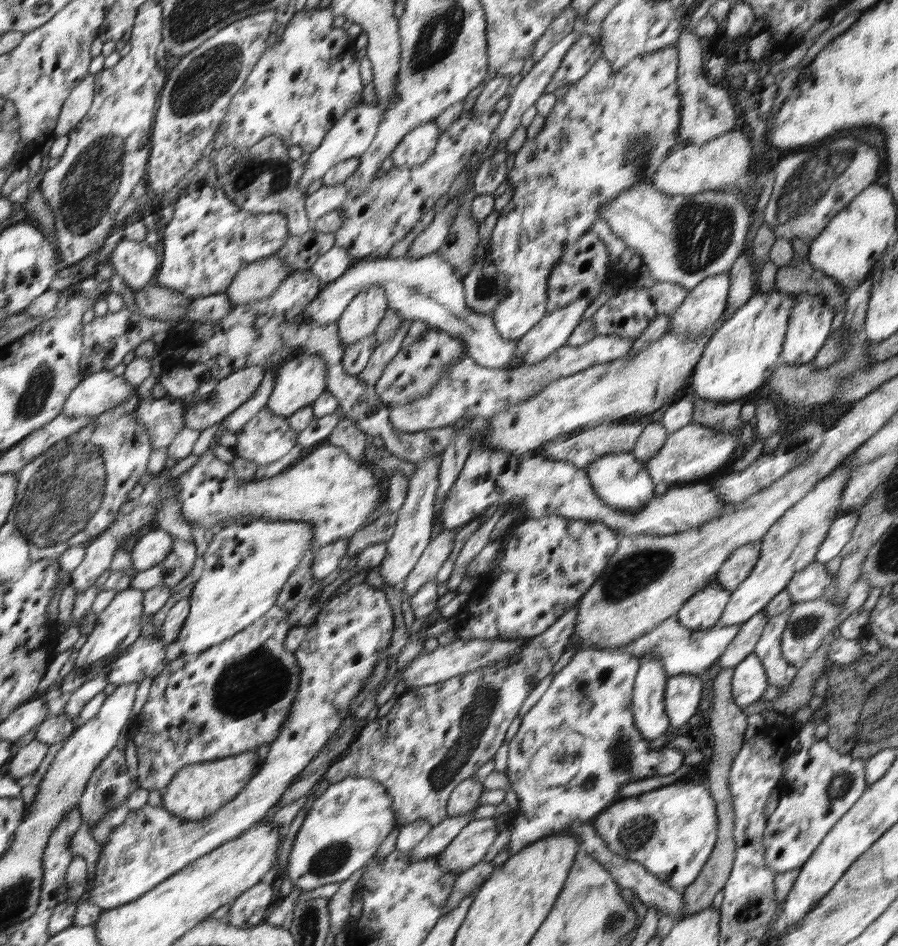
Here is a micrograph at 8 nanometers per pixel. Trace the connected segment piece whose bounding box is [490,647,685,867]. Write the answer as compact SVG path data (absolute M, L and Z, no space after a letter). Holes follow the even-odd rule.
M592 647L586 648L584 650L579 650L576 654L574 654L573 658L558 672L554 675L554 678L546 690L542 698L534 704L534 707L531 710L528 710L526 714L524 714L524 718L522 718L522 723L512 738L512 740L508 743L509 751L508 751L508 769L506 772L506 776L510 779L510 788L514 790L517 794L517 798L522 802L520 807L515 811L515 817L510 819L510 828L514 828L514 832L512 833L510 840L506 844L506 846L500 851L494 858L492 858L491 862L495 867L500 867L504 863L508 862L508 860L516 855L518 852L522 851L524 848L528 847L530 843L537 842L546 836L549 836L552 833L558 833L564 830L566 827L570 826L578 826L582 823L589 824L592 818L596 818L596 816L600 815L602 810L616 798L616 794L618 794L618 790L620 790L620 786L624 786L624 784L634 783L638 780L642 780L642 778L650 778L650 776L658 777L658 776L668 776L670 774L675 773L680 766L683 765L683 760L685 760L685 753L683 753L680 749L676 750L674 747L670 748L667 746L662 749L655 749L654 754L650 754L650 750L648 750L648 743L651 744L652 740L646 740L642 733L637 729L636 722L633 718L632 712L632 703L633 703L633 689L634 684L636 684L637 674L640 672L641 662L639 659L632 657L632 655L628 655L628 653L624 652L624 649L615 648L615 649L604 649L604 650L596 650ZM526 732L534 732L536 742L526 751L522 751L522 742L524 742L524 736L526 736ZM586 742L586 751L582 752L582 768L580 768L580 772L574 776L574 780L570 780L568 784L542 784L542 780L535 780L534 772L531 772L530 764L534 764L534 760L538 760L538 756L534 756L538 748L540 746L544 746L544 744L584 744Z

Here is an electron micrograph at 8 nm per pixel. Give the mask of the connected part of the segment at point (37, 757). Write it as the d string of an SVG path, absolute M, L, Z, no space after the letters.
M37 738L34 739L24 748L21 748L20 752L13 757L13 760L8 764L6 772L16 780L23 779L29 774L34 775L38 768L44 764L50 745Z

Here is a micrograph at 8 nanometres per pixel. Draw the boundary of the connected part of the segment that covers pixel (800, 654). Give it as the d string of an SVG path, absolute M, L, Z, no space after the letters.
M862 576L851 584L849 595L846 597L843 605L837 607L825 601L824 598L815 598L812 600L793 603L791 613L788 615L786 628L782 632L782 659L788 660L788 663L804 663L826 639L829 632L837 627L849 614L858 610L868 598L871 586L869 586L869 578Z

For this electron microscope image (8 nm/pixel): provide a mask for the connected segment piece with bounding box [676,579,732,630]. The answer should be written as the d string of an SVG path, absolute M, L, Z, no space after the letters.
M713 579L687 600L685 606L677 612L677 620L686 628L708 630L719 622L724 606L730 598L732 598L732 593Z

